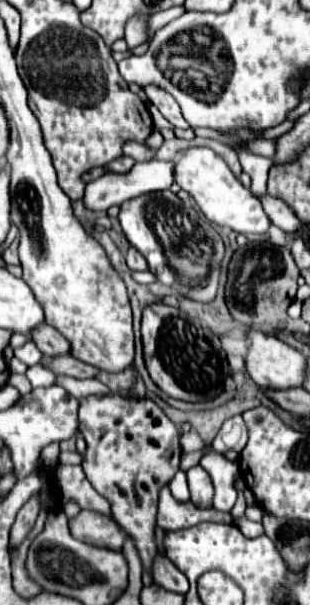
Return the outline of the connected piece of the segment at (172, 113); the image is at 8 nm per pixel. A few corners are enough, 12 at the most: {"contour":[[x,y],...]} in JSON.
{"contour":[[147,85],[149,101],[173,125],[187,129],[173,97],[155,85]]}

